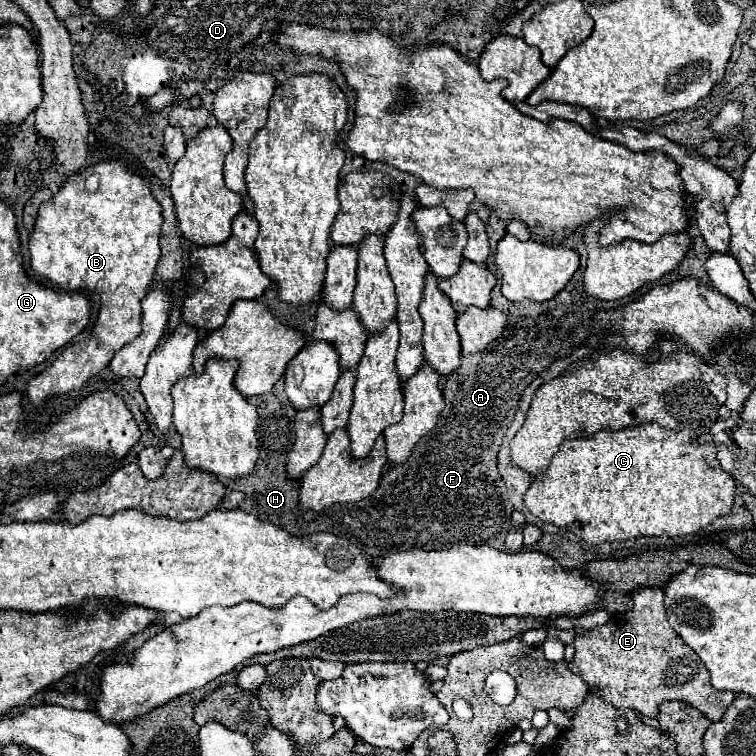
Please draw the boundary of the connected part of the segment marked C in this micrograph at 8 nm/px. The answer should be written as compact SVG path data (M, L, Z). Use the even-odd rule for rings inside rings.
M654 422L624 430L600 430L590 438L574 438L560 446L548 470L534 478L524 494L524 506L542 522L566 528L596 546L602 542L624 542L640 536L686 536L696 534L716 518L728 516L734 502L734 478L720 468L716 448L708 432L666 430Z

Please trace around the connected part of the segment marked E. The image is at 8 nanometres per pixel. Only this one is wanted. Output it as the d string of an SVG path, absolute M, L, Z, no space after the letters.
M658 588L636 590L632 600L634 608L630 612L614 614L608 624L576 636L576 654L570 662L570 670L580 674L594 694L616 708L628 706L640 710L648 718L658 718L660 704L678 700L694 706L712 722L718 722L734 694L710 686L710 676L706 674L702 660L668 624L664 592Z

